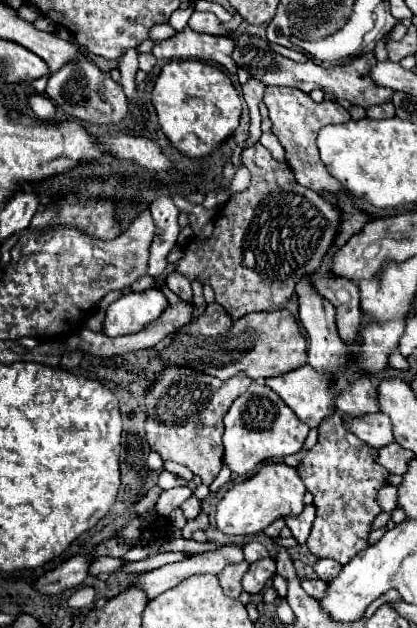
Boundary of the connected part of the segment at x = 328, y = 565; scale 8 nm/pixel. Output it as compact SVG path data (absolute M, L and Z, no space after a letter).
M318 560L318 562L314 564L314 572L316 572L316 576L322 578L322 580L334 578L340 570L342 570L342 564L338 564L338 562L334 562L334 560Z

